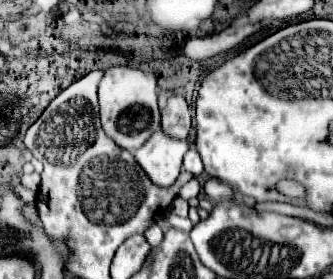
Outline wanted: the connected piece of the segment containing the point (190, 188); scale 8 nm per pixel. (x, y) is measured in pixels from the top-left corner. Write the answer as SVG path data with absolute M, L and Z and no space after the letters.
M191 178L183 188L181 188L181 198L185 198L185 200L189 200L189 198L193 198L193 196L199 196L199 190L201 190L201 184L199 184L199 180L197 178Z

